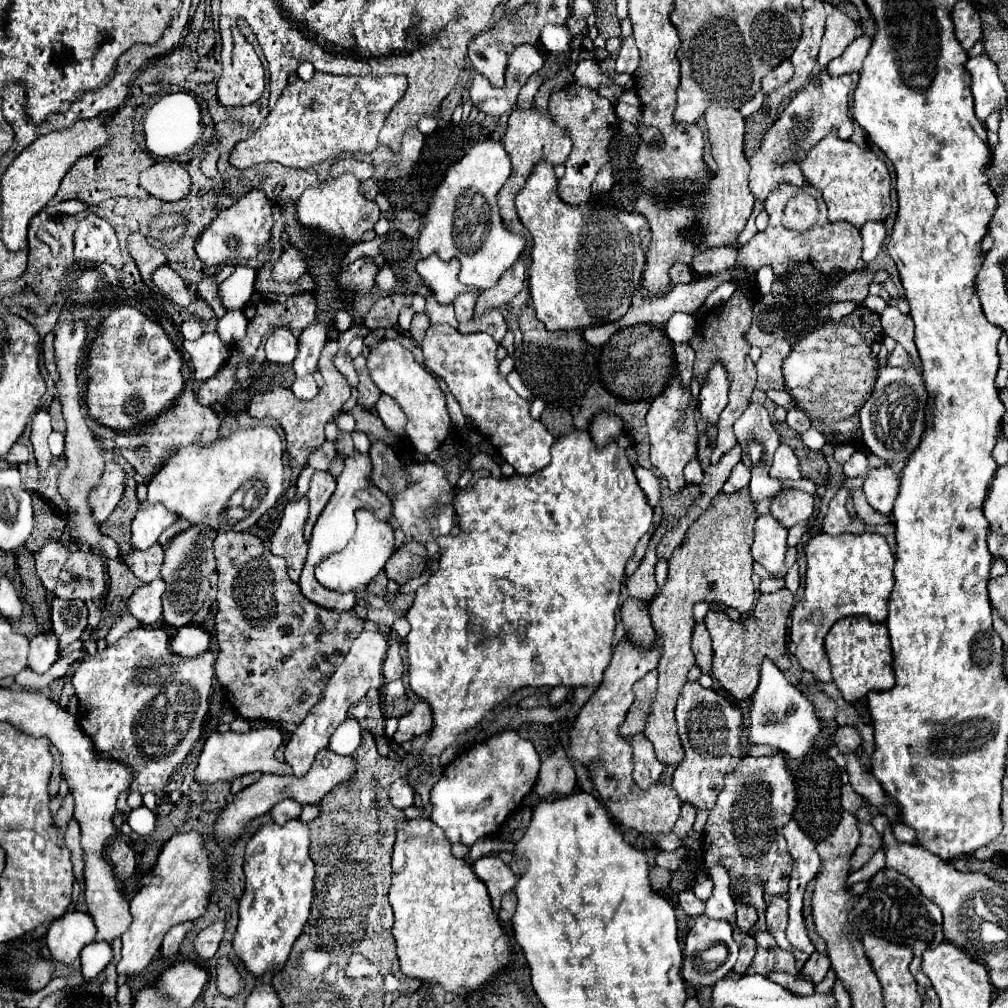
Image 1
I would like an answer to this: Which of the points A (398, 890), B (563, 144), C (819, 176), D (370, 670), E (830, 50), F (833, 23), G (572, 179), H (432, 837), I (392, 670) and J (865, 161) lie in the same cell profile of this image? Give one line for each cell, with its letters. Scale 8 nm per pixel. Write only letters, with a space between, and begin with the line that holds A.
A H
B
C J
D
E F
G
I

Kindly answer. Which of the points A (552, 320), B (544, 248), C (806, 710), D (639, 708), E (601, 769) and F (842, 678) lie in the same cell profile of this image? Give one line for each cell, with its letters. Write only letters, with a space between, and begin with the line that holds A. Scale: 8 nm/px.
A B
C
D
E
F

